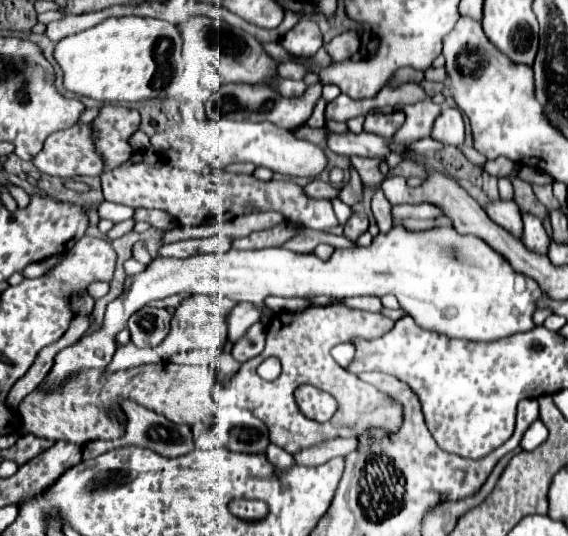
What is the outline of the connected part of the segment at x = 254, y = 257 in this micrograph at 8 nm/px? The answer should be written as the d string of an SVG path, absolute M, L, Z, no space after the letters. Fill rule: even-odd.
M392 227L388 235L380 233L374 237L370 247L336 249L328 261L320 261L312 253L304 255L278 247L258 251L230 249L228 253L192 255L186 259L158 257L152 259L142 273L124 279L124 291L107 306L104 323L78 343L62 349L38 389L52 393L70 383L80 371L106 367L116 351L116 335L126 327L132 313L150 301L176 293L220 295L232 301L250 301L260 307L264 307L266 295L382 297L390 293L420 327L470 343L490 343L522 331L532 331L536 327L532 315L542 299L538 283L534 283L534 279L528 283L524 275L516 273L510 263L482 239L458 235L454 229L446 227L420 233Z

